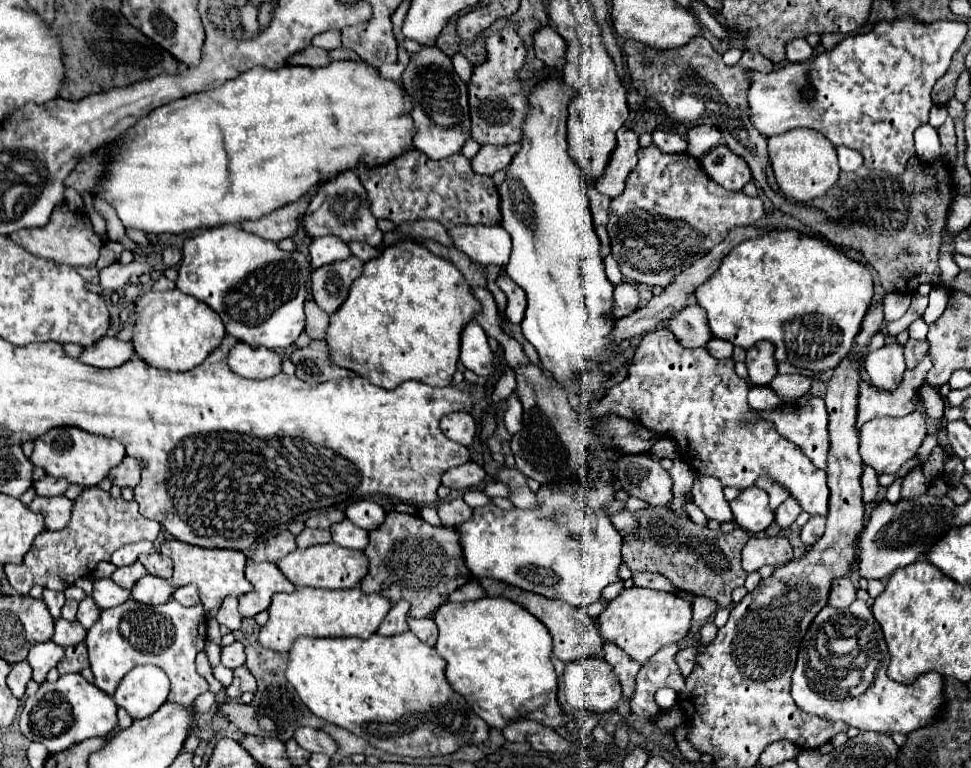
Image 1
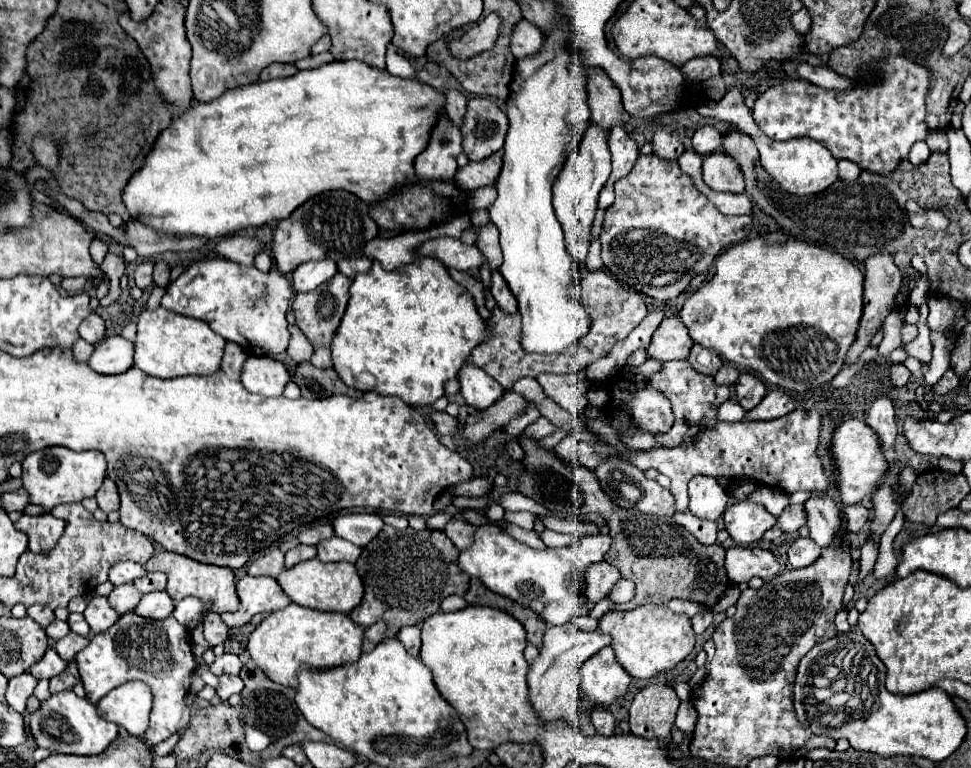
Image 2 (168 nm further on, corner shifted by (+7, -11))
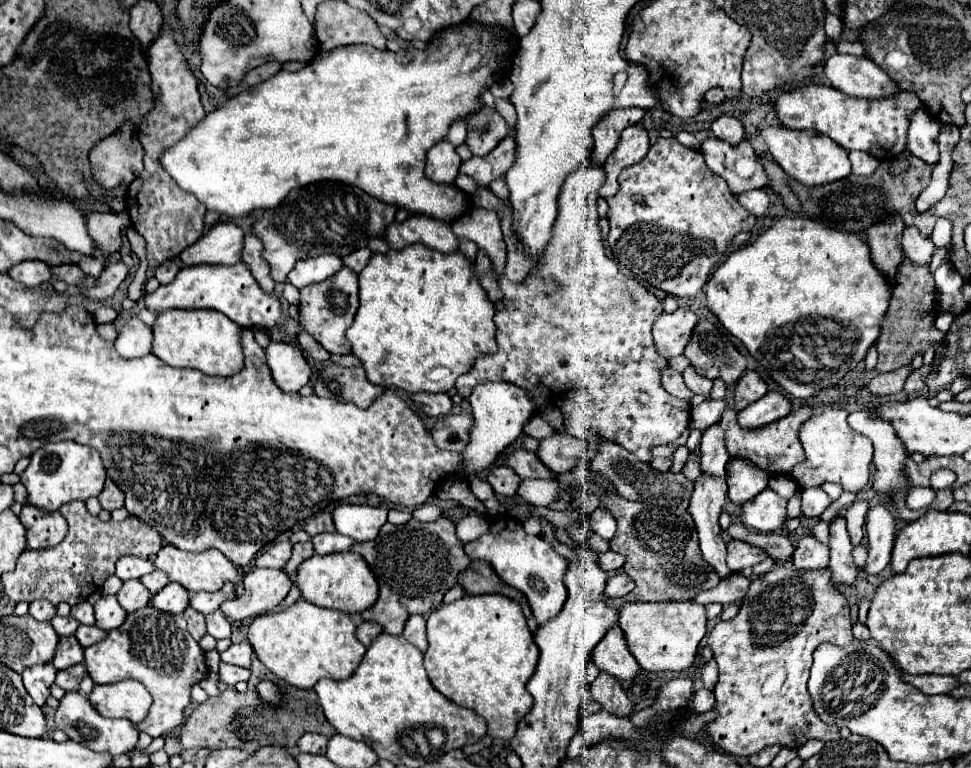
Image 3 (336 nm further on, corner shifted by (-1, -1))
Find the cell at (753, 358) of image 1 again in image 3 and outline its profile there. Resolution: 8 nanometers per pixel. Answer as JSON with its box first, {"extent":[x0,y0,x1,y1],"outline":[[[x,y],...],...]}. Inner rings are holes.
{"extent":[735,371,767,411],"outline":[[[745,371],[745,375],[735,385],[735,409],[741,411],[753,401],[761,399],[767,393],[767,383],[759,377],[757,371]]]}

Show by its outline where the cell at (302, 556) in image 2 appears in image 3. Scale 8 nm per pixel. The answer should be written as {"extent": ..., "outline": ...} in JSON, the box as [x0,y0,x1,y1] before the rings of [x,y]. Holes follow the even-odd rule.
{"extent":[285,541,315,579],"outline":[[[307,541],[307,543],[297,543],[297,545],[293,547],[293,555],[291,555],[289,563],[285,565],[287,575],[293,579],[293,575],[295,575],[297,567],[299,567],[299,563],[305,561],[305,559],[309,559],[313,553],[315,553],[315,551],[313,551],[313,543],[311,543],[311,541]]]}

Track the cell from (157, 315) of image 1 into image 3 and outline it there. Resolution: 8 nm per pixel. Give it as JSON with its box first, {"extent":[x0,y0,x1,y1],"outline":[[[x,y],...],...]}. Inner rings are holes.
{"extent":[153,309,243,375],"outline":[[[167,309],[157,313],[153,329],[153,353],[171,367],[199,369],[207,375],[233,375],[243,367],[239,345],[241,327],[213,309]]]}

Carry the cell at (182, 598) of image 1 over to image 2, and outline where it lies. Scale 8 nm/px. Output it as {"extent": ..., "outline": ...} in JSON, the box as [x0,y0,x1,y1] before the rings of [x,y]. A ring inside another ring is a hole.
{"extent":[173,597,207,629],"outline":[[[187,597],[187,599],[183,599],[183,601],[179,601],[177,605],[175,605],[175,611],[173,611],[173,617],[181,623],[181,625],[185,625],[187,629],[195,629],[199,623],[201,623],[201,619],[205,617],[205,613],[207,613],[207,605],[199,599],[193,599],[193,597]]]}

